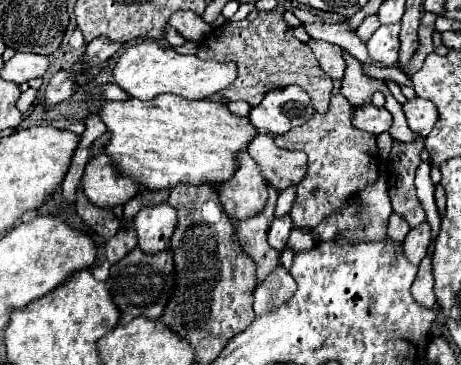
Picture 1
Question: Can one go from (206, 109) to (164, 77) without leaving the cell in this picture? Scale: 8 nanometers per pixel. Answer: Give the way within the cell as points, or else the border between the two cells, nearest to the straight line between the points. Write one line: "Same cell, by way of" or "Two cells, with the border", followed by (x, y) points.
Two cells, with the border (131, 97), (148, 101), (153, 100), (156, 96), (177, 94), (190, 100), (209, 99)

